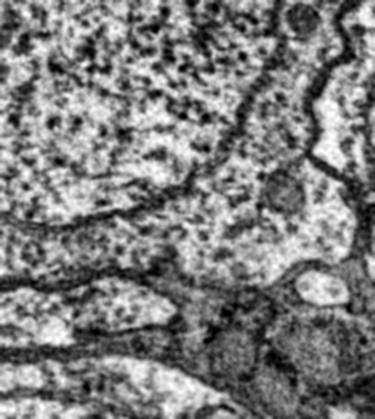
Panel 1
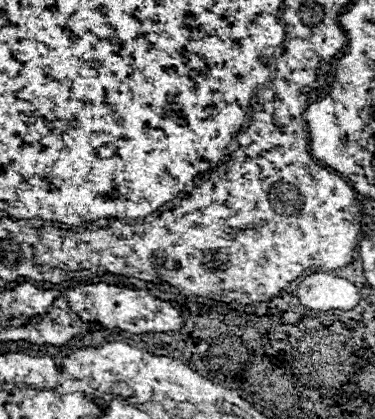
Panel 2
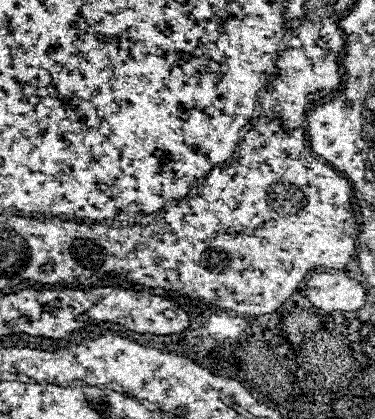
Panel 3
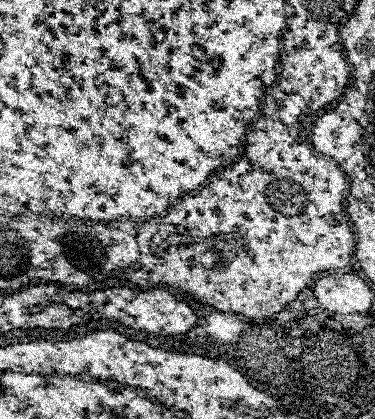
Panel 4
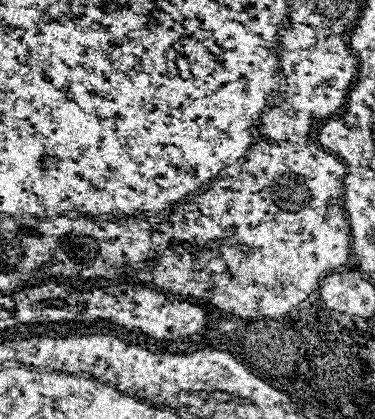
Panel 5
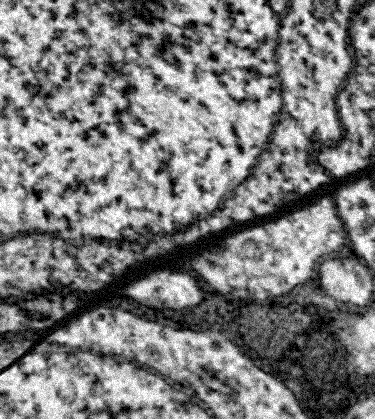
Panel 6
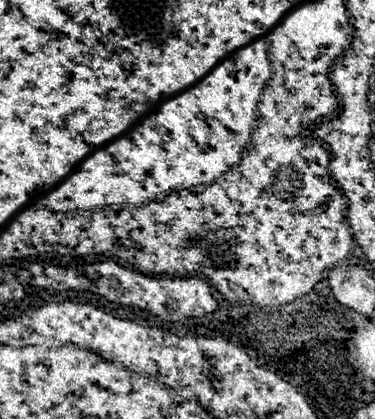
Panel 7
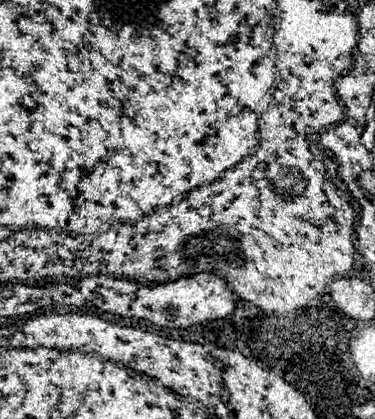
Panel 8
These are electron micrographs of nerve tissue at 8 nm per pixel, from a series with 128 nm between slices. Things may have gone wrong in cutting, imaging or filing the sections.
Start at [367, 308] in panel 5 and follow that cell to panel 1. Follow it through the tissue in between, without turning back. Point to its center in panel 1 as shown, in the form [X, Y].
[320, 290]

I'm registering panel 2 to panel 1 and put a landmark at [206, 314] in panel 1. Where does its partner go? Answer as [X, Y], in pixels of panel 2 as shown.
[202, 319]

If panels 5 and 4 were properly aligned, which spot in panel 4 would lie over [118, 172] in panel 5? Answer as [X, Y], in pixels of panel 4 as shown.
[122, 175]

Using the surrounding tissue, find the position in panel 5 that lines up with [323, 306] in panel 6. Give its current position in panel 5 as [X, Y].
[332, 321]

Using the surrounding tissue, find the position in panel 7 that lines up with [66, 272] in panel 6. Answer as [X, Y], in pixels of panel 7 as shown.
[48, 240]

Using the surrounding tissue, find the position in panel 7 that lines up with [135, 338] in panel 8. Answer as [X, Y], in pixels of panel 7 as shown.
[134, 329]

